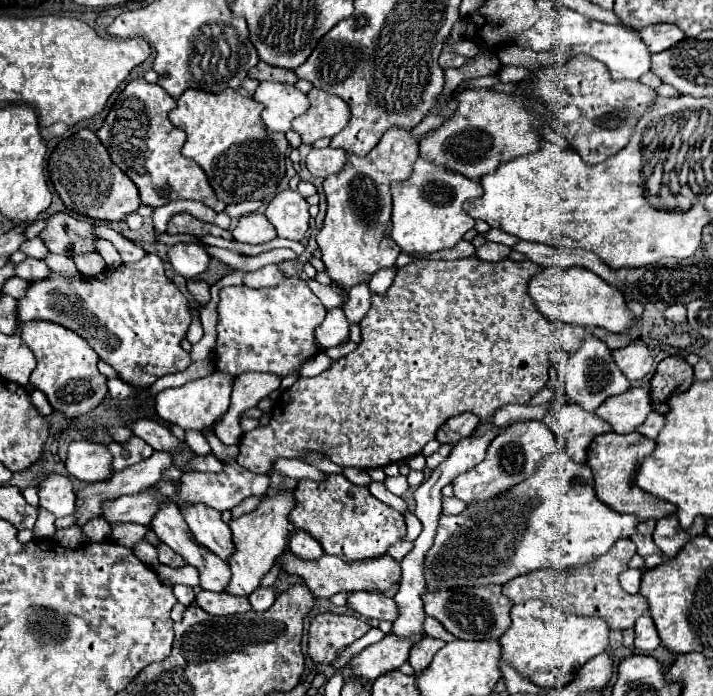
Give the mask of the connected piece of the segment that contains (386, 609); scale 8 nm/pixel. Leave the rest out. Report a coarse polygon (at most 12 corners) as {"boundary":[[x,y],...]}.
{"boundary":[[352,592],[348,606],[362,616],[394,622],[394,600]]}

